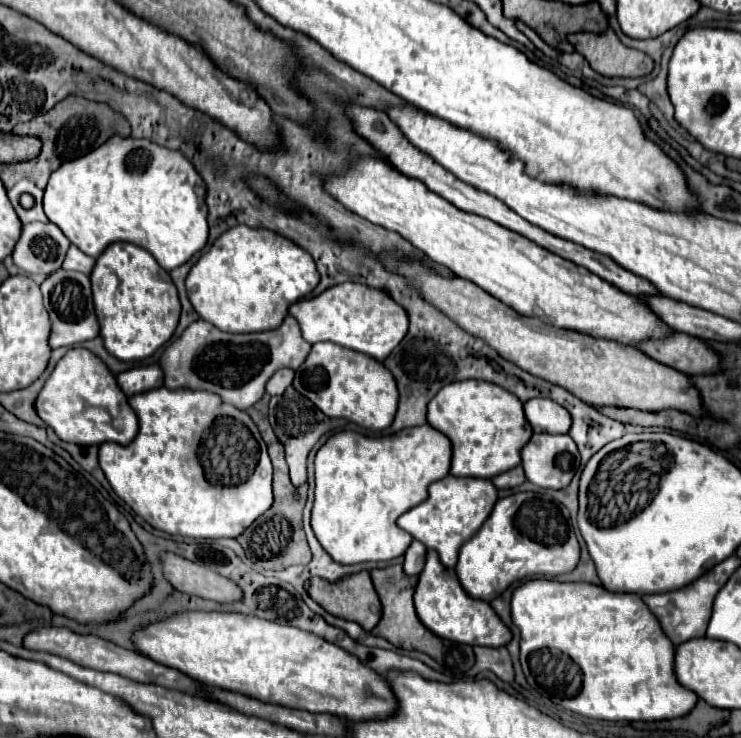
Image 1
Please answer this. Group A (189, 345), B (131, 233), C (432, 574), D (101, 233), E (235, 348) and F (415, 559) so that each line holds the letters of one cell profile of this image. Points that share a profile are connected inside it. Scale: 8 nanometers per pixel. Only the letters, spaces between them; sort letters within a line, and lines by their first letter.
A E
B D
C
F

